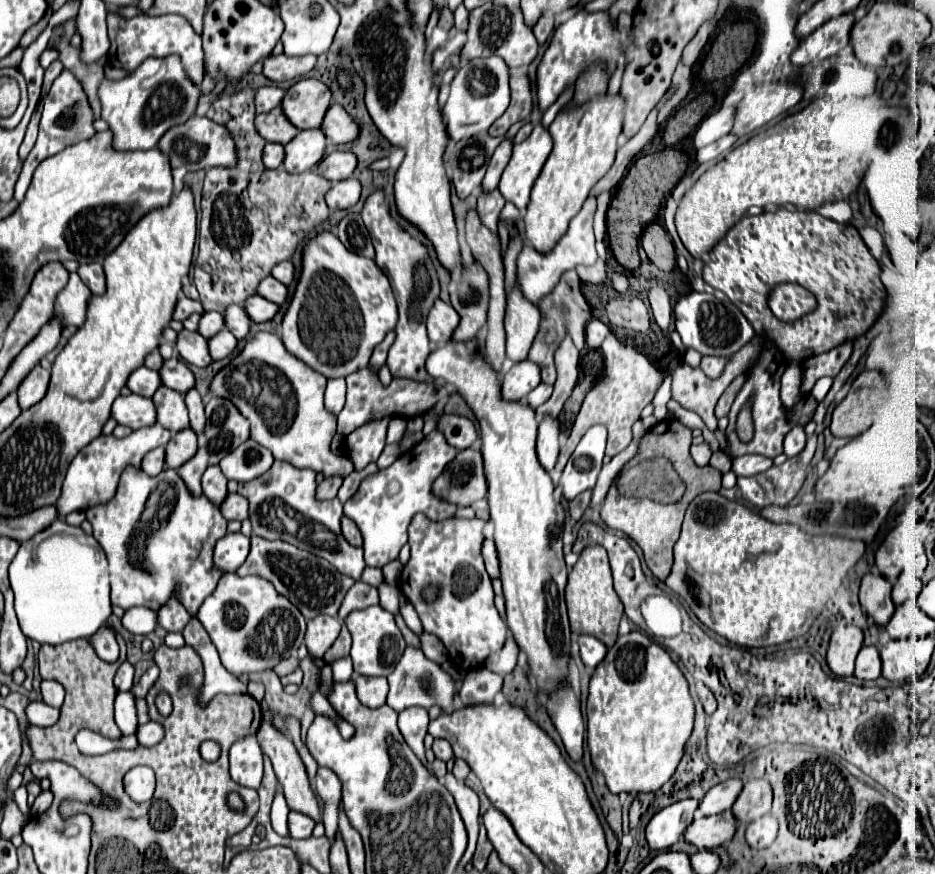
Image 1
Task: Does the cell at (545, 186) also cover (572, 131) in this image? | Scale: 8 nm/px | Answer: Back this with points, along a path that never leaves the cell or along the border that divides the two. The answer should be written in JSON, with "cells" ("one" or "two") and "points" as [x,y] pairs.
{"cells":"one","points":[[548,173],[564,144]]}

